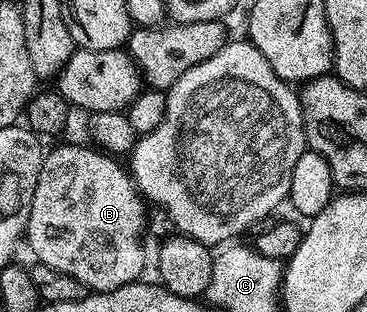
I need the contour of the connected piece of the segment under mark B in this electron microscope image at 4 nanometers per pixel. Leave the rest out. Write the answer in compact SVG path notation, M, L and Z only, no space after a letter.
M60 144L53 152L49 151L40 163L38 186L34 186L34 198L30 206L30 218L26 229L26 244L32 247L35 259L46 266L54 266L54 270L62 270L62 274L70 274L70 278L78 278L92 292L109 292L127 284L135 284L141 279L140 271L144 268L144 244L140 239L146 236L146 204L142 199L131 175L119 168L113 157L97 150L95 147L83 148L80 144Z

